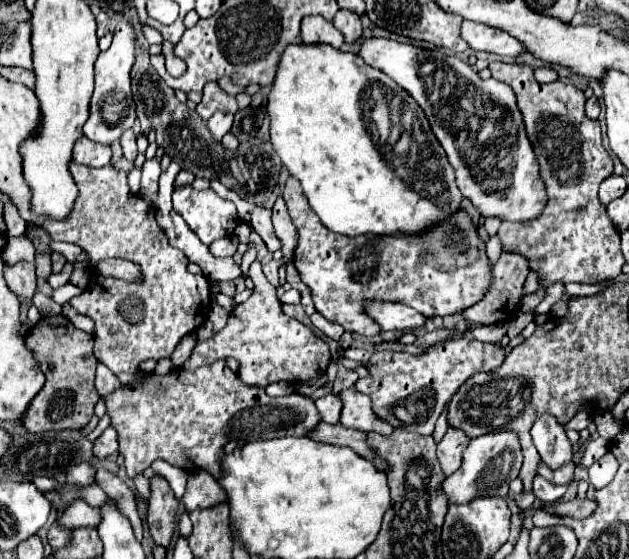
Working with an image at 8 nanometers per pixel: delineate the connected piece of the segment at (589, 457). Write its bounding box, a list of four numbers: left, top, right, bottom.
[582,438,608,468]

